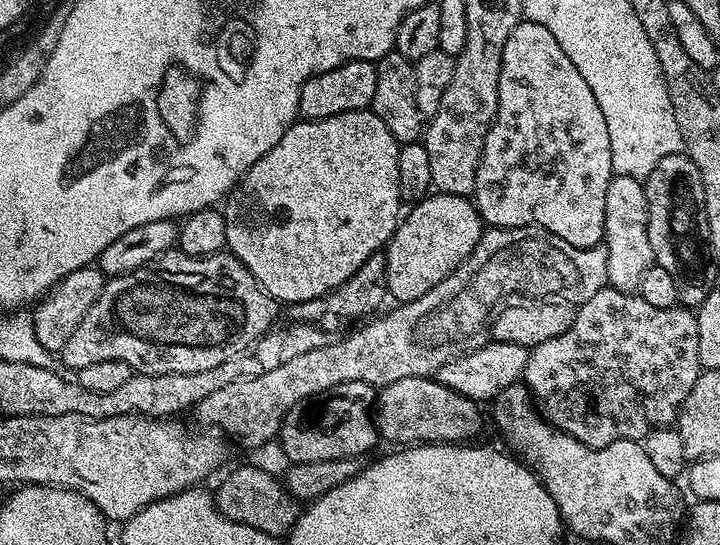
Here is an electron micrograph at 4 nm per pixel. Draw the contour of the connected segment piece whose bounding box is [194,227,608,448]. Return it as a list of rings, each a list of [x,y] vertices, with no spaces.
[[[489,227],[481,235],[472,253],[446,278],[442,278],[434,290],[422,294],[422,298],[397,303],[392,306],[396,308],[389,307],[383,314],[361,323],[357,332],[349,336],[341,335],[333,344],[318,346],[318,350],[309,350],[299,358],[278,366],[278,370],[270,370],[270,374],[242,378],[238,382],[230,382],[230,386],[222,386],[222,390],[214,390],[210,398],[202,398],[202,402],[196,405],[194,415],[204,424],[221,428],[225,437],[233,436],[242,447],[260,448],[267,440],[277,439],[280,424],[289,410],[342,382],[366,382],[373,386],[383,386],[398,382],[398,378],[435,377],[436,371],[446,366],[446,362],[454,362],[454,358],[462,358],[490,343],[490,317],[497,305],[509,298],[555,298],[579,306],[594,298],[594,294],[598,294],[598,290],[607,284],[606,250],[602,246],[570,246],[570,242],[562,242],[558,234],[545,228]]]

